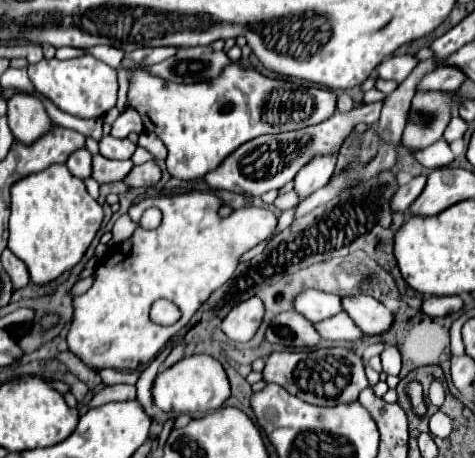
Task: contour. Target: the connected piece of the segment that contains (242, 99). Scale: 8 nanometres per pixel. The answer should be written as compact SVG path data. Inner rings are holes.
M240 60L230 68L226 66L216 80L202 84L172 84L160 80L158 76L152 76L146 68L134 68L130 70L130 90L126 108L134 108L136 112L140 112L144 129L156 132L156 136L168 148L166 168L170 176L180 180L194 180L206 176L208 172L212 172L212 168L218 168L218 164L222 164L238 146L256 136L300 130L328 120L336 112L336 94L326 88L302 86L288 80L284 82L282 78L266 78L250 70L248 66L242 68Z

